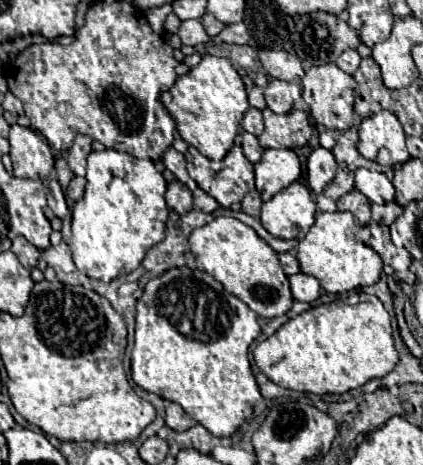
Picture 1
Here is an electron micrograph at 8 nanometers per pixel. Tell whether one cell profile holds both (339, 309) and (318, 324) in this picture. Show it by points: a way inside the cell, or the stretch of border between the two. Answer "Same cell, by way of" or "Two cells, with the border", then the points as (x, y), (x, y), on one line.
Same cell, by way of (330, 322)

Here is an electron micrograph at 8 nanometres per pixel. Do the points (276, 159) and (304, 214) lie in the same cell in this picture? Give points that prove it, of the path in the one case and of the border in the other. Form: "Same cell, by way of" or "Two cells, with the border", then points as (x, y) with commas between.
Two cells, with the border (263, 202), (271, 200), (278, 192), (284, 191), (284, 188), (288, 188), (295, 181), (302, 180)

